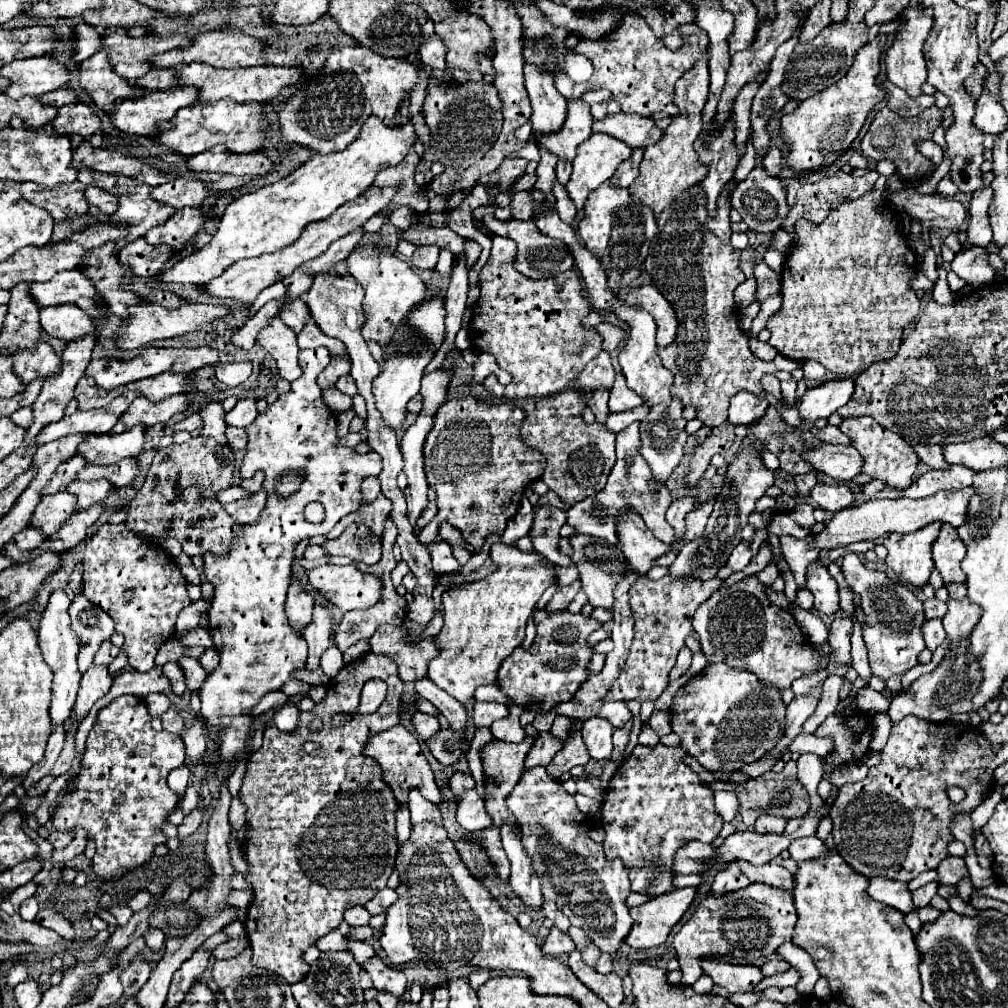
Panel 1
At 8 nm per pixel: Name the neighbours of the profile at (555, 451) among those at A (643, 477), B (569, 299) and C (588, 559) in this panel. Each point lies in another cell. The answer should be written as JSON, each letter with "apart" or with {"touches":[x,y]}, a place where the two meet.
{"A":{"touches":[608,475]},"B":{"touches":[556,393]},"C":"apart"}

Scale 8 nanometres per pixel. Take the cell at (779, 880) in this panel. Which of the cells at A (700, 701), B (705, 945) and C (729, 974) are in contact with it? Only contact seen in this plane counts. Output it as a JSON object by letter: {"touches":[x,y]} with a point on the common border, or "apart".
{"A":"apart","B":{"touches":[773,887]},"C":"apart"}

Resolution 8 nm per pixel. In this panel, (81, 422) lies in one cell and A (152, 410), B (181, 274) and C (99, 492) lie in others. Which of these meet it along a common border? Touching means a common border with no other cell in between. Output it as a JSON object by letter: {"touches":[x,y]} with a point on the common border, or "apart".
{"A":{"touches":[124,411]},"B":"apart","C":"apart"}

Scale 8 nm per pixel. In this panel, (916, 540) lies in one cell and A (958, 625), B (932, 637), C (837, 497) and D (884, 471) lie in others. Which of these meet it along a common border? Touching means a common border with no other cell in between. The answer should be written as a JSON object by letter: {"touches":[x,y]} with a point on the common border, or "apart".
{"A":"apart","B":"apart","C":"apart","D":"apart"}

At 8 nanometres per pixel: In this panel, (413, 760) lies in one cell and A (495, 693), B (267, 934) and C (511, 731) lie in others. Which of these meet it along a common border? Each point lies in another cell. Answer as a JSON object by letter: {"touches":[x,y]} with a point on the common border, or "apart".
{"A":"apart","B":{"touches":[376,761]},"C":"apart"}

